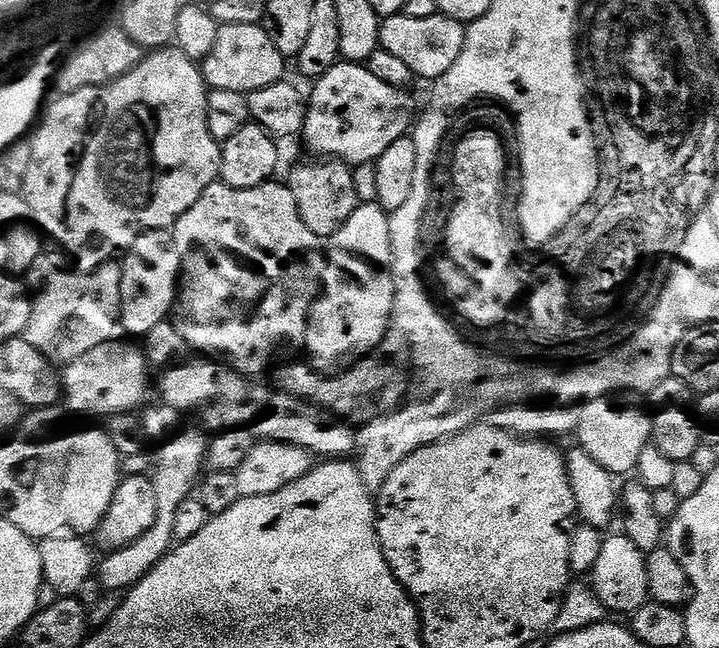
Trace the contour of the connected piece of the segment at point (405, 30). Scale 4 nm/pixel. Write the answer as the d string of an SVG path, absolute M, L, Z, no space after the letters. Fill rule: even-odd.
M406 15L386 16L380 21L380 47L390 50L406 66L410 66L413 77L420 76L427 82L434 82L462 54L465 25L451 20L449 16L435 15L430 18L410 18Z

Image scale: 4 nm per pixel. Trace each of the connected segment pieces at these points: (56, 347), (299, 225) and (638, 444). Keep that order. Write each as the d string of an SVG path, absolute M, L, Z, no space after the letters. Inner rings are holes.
M42 254L34 262L34 266L26 274L26 284L30 289L32 298L32 313L30 314L30 322L28 328L24 332L23 339L30 342L30 346L34 346L34 350L41 352L48 360L57 366L66 366L70 362L74 362L74 358L82 358L82 354L86 354L89 350L94 350L94 346L102 346L102 342L110 342L117 339L121 335L120 327L120 311L122 310L122 267L119 263L103 264L100 268L95 268L93 272L73 272L61 266L51 255Z
M217 182L211 184L210 187L202 194L202 198L198 198L198 202L194 202L194 206L190 206L190 210L186 210L186 214L182 214L182 218L178 218L178 222L171 229L172 236L176 240L176 249L180 255L180 283L178 285L178 295L176 298L176 307L174 309L174 323L176 329L182 334L182 338L186 338L189 349L198 351L197 353L203 354L208 358L215 358L217 361L223 362L227 367L237 371L241 376L249 378L256 378L259 372L264 372L275 369L281 362L288 362L293 359L292 356L296 351L301 351L304 339L306 338L306 330L308 329L308 319L312 313L312 303L316 301L316 297L320 295L320 289L324 282L324 265L326 263L326 248L322 243L321 237L314 234L314 230L310 230L310 226L306 226L306 222L302 222L302 214L298 214L298 202L294 202L294 194L290 191L287 183L269 182L262 186L254 186L253 188L232 188L229 184L223 182Z
M615 395L603 396L583 405L578 418L578 426L574 433L578 438L578 446L598 462L598 466L606 466L606 470L617 478L635 473L638 457L642 450L650 446L652 439L652 421L649 413L644 413L636 404L627 404Z

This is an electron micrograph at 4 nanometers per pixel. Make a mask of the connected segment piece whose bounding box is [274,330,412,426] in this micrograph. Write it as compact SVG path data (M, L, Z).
M390 330L384 335L384 340L376 347L376 351L370 356L363 356L357 364L353 364L347 372L341 372L335 376L325 376L315 372L312 365L307 362L288 362L275 369L275 387L286 393L289 398L295 398L305 405L319 408L341 421L352 426L367 426L382 420L387 420L393 412L399 412L406 397L410 392L410 373L412 372L412 348L408 345L406 334Z

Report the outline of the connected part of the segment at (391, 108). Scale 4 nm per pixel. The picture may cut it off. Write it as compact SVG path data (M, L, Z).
M337 62L336 65L328 71L324 76L319 77L315 81L316 84L312 88L312 96L307 97L306 103L308 106L308 113L306 114L306 122L304 123L304 131L302 133L302 140L308 143L308 148L312 152L317 152L315 155L320 158L335 158L344 161L349 166L357 164L375 164L377 158L389 148L394 142L398 142L398 138L409 135L410 129L414 124L414 112L412 116L412 92L403 88L395 88L389 86L388 83L382 82L374 74L370 74L370 70L360 62Z

